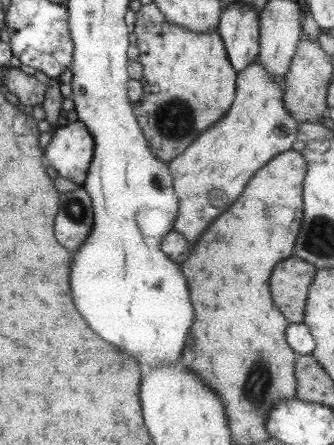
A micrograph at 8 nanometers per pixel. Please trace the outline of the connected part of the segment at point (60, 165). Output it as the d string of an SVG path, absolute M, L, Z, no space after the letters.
M76 120L57 126L51 134L51 140L42 149L44 160L59 177L81 185L94 152L91 133Z

